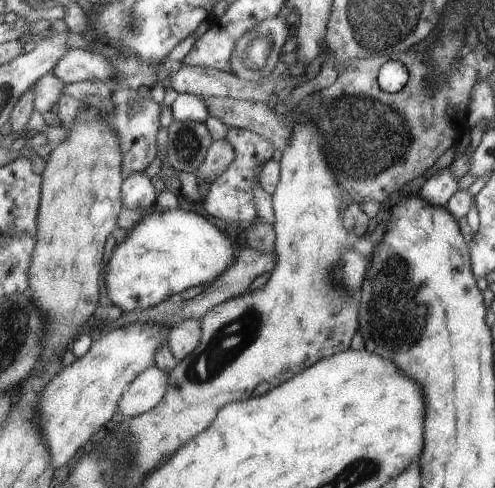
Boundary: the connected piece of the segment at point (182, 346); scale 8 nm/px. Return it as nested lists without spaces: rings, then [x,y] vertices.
[[[185,319],[171,326],[167,335],[166,345],[173,358],[179,362],[193,352],[199,340],[201,340],[200,319]]]

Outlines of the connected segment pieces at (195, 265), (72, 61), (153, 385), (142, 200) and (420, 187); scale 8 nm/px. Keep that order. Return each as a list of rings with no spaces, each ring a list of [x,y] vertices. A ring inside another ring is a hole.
[[[178,206],[174,209],[154,209],[144,217],[141,216],[128,232],[126,240],[123,239],[115,246],[103,278],[108,298],[111,304],[123,312],[142,311],[165,299],[177,298],[179,292],[209,282],[231,266],[233,256],[229,243],[227,235],[221,234],[199,214],[184,211]]]
[[[69,49],[52,68],[52,73],[66,84],[71,84],[81,81],[107,82],[114,79],[118,71],[110,59],[99,53]]]
[[[156,366],[146,368],[130,382],[128,389],[119,401],[118,410],[125,420],[147,412],[154,407],[166,389],[167,373]]]
[[[145,173],[130,174],[122,186],[122,201],[129,210],[137,210],[139,214],[154,207],[156,194],[153,191],[150,178]]]
[[[449,166],[438,170],[428,179],[420,180],[416,186],[417,194],[429,204],[444,206],[451,194],[457,190],[458,178],[448,168]]]

